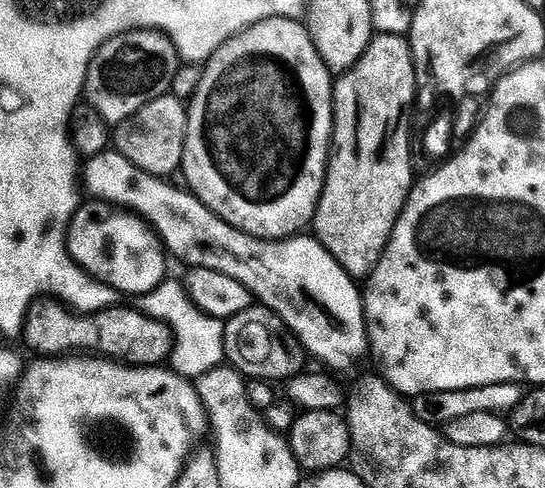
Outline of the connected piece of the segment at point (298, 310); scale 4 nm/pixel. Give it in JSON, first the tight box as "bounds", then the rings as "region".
{"bounds":[82,148,369,362],"region":[[[109,148],[104,153],[87,159],[82,170],[82,182],[88,185],[93,199],[105,203],[117,202],[117,207],[127,208],[143,218],[156,231],[167,253],[181,258],[192,268],[222,272],[234,280],[241,282],[244,287],[257,299],[260,298],[269,307],[271,313],[277,314],[287,324],[289,331],[300,339],[305,351],[316,358],[325,358],[328,362],[348,362],[351,358],[360,358],[369,353],[369,327],[364,317],[364,299],[359,285],[340,267],[338,260],[330,256],[330,252],[315,236],[293,236],[283,240],[261,240],[251,234],[243,234],[230,223],[224,222],[210,208],[200,203],[200,199],[191,192],[172,185],[168,190],[168,202],[148,202],[148,190],[144,190],[144,178],[136,174],[139,168],[130,164],[126,156],[116,153]]]}

